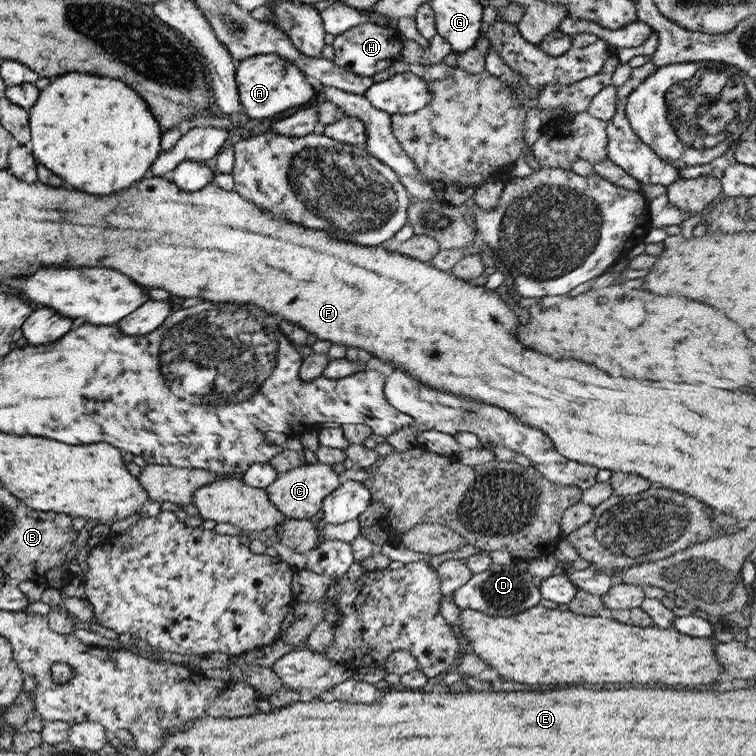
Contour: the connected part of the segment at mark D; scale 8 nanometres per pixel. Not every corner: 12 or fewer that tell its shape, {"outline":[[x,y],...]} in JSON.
{"outline":[[491,563],[452,594],[457,608],[513,616],[540,599],[533,577]]}

